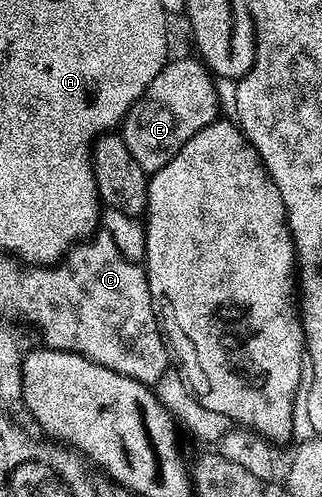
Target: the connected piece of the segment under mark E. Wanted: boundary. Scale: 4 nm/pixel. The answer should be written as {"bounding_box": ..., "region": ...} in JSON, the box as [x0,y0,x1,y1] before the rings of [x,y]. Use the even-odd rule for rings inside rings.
{"bounding_box":[120,57,219,175],"region":[[[191,57],[167,60],[156,79],[148,83],[141,99],[128,110],[120,126],[124,143],[128,151],[132,151],[132,159],[140,163],[147,175],[153,175],[169,163],[196,131],[219,120],[215,78],[201,60]]]}

